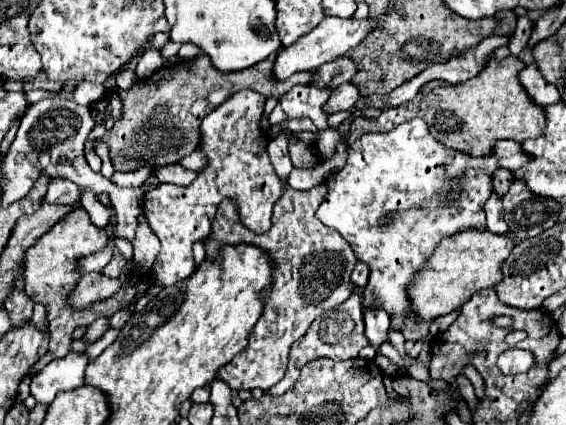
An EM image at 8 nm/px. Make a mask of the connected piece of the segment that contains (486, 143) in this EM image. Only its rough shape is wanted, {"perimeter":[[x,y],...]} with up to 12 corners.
{"perimeter":[[492,59],[458,85],[358,117],[350,135],[412,117],[474,157],[498,139],[536,139],[544,111],[518,81],[524,61]]}

